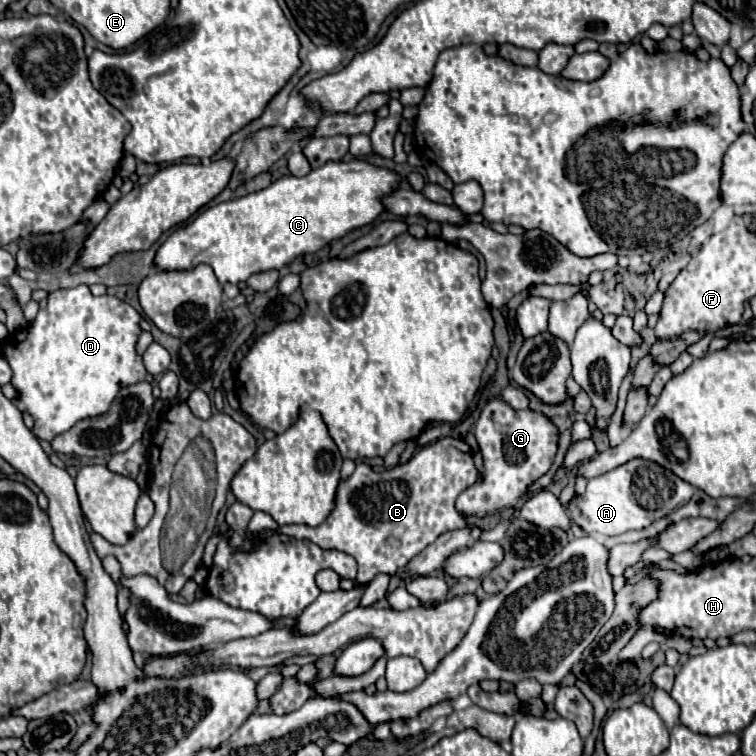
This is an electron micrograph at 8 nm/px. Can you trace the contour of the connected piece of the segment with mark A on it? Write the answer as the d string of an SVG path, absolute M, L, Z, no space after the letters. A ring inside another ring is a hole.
M634 458L602 476L588 480L586 492L574 498L568 506L572 522L584 528L592 536L618 536L628 530L648 528L652 522L682 508L694 494L694 486L672 474L670 470L658 466L656 462Z

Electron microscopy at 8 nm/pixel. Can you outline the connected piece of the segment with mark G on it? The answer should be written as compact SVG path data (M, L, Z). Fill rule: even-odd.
M502 398L488 400L476 422L476 440L484 458L484 474L456 498L456 510L462 516L484 518L514 506L528 486L550 470L558 452L558 438L560 432L548 416L534 410L514 410Z

